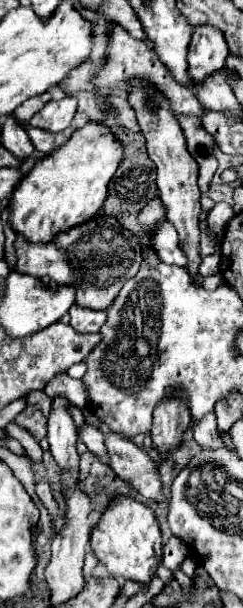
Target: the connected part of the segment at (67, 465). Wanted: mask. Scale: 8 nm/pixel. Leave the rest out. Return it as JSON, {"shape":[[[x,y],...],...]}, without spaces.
{"shape":[[[56,397],[54,409],[48,417],[48,443],[50,453],[54,455],[54,461],[62,471],[76,473],[80,465],[80,455],[76,451],[76,425],[72,417],[66,413],[66,399]]]}

